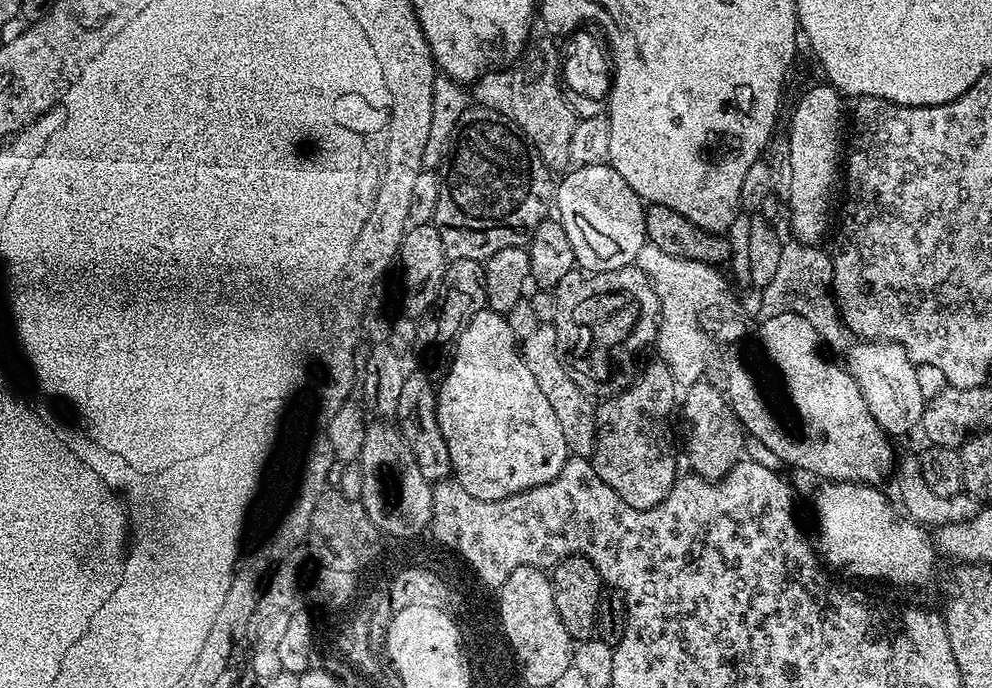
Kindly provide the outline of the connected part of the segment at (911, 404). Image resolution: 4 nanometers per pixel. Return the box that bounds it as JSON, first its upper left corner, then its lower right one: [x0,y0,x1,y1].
[846,340,926,437]

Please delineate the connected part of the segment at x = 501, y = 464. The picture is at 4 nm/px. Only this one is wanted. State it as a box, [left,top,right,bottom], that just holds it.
[436,310,570,500]

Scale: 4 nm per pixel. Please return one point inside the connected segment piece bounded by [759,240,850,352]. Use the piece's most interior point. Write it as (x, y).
(803, 268)

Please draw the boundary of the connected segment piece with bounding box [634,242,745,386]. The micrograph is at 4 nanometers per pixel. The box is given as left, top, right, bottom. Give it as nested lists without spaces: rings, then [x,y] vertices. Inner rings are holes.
[[[645,242],[642,250],[635,258],[635,267],[644,271],[650,279],[654,290],[658,294],[660,303],[660,331],[654,341],[655,347],[660,347],[659,359],[674,374],[677,385],[689,386],[699,381],[705,374],[704,367],[712,356],[719,340],[739,341],[744,332],[744,308],[738,297],[732,293],[730,285],[724,281],[719,267],[704,264],[700,260],[691,260],[690,257],[677,254],[675,251],[664,248],[661,244]]]

